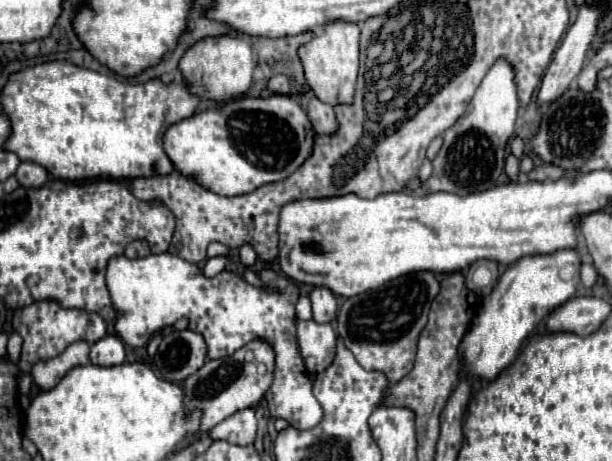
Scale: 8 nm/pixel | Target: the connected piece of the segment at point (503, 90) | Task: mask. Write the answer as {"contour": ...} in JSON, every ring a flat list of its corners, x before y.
{"contour":[[499,57,475,91,465,115,443,133,443,147,433,159,433,173,421,183,423,193,447,191,455,195,471,195,495,187,505,167,507,143,515,135,517,109,519,97,515,69,505,57]]}

